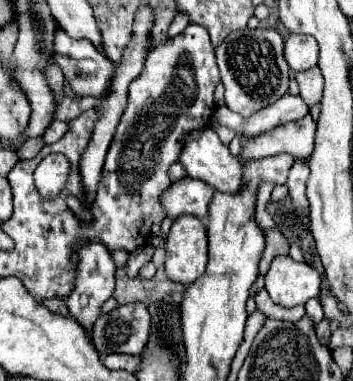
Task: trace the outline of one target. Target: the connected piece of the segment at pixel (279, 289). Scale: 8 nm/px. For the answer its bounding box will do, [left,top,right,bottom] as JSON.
[264,256,320,308]

